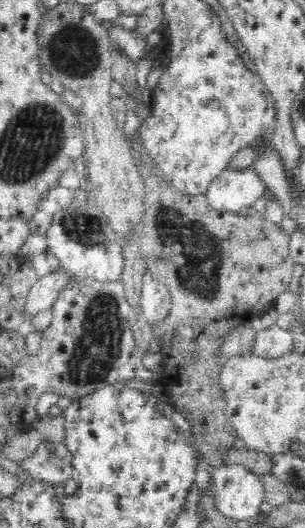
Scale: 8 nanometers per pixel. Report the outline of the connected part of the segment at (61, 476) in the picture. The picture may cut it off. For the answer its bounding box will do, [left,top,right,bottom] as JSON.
[16,439,77,488]

